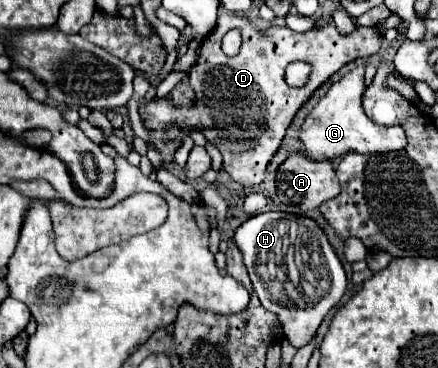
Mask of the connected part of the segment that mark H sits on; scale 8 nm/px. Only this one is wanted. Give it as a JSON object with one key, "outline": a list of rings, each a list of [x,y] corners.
{"outline":[[[266,211],[242,223],[236,229],[234,243],[244,253],[244,263],[262,307],[278,315],[284,337],[296,349],[306,345],[328,311],[342,299],[348,283],[346,271],[322,227],[304,215]]]}

